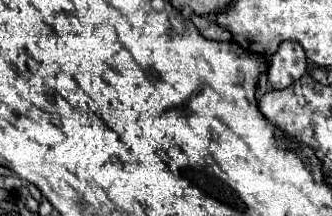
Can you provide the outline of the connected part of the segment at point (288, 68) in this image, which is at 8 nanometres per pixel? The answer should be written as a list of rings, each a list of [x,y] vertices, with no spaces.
[[[285,41],[279,51],[269,59],[267,77],[273,89],[285,89],[307,71],[305,49],[295,41]]]

